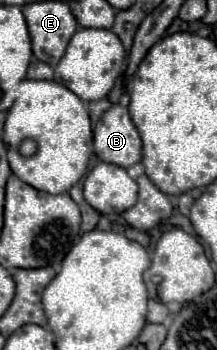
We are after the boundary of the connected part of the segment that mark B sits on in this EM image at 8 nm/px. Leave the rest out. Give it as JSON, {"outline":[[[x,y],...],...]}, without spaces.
{"outline":[[[115,104],[101,116],[95,126],[93,146],[99,160],[121,168],[129,168],[141,160],[141,136],[125,106]]]}

